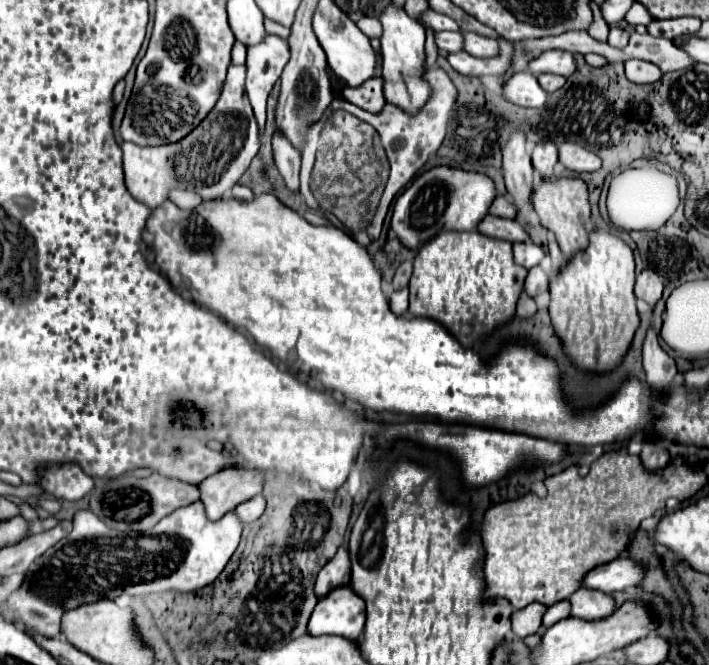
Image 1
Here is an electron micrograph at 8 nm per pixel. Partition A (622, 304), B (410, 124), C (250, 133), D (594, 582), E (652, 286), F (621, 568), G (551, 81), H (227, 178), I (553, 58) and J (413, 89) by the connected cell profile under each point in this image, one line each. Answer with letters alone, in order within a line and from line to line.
A
B
C H
D F
E
G
I
J

